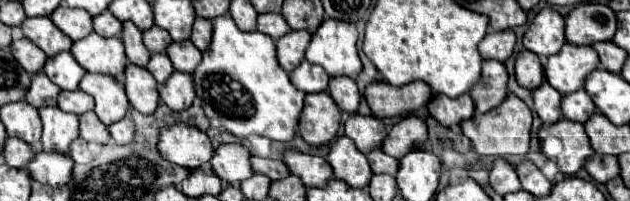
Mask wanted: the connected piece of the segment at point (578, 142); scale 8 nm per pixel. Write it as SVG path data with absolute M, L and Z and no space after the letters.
M562 118L552 126L540 128L538 136L540 136L540 142L548 136L556 136L562 142L562 152L554 160L556 160L560 172L564 172L564 174L578 172L584 166L586 158L594 154L590 142L588 142L588 136L584 134L584 126L580 122Z

